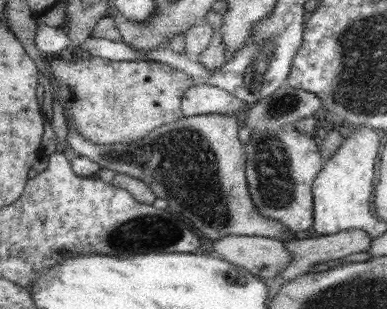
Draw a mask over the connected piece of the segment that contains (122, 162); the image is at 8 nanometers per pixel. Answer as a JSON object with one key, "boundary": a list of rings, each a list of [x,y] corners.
{"boundary":[[[208,114],[202,115],[200,117],[184,117],[181,120],[176,122],[172,122],[171,124],[162,125],[161,128],[154,129],[152,133],[146,134],[144,138],[141,138],[140,141],[130,142],[128,144],[110,144],[110,145],[99,145],[94,144],[94,142],[90,142],[88,138],[84,138],[84,136],[80,136],[78,132],[69,124],[69,119],[66,115],[66,121],[68,121],[68,134],[66,140],[68,142],[68,152],[70,154],[78,154],[85,156],[92,160],[92,162],[97,162],[100,165],[100,168],[108,168],[108,170],[112,170],[112,172],[117,172],[117,174],[123,174],[131,176],[132,178],[136,178],[144,182],[156,195],[156,198],[162,198],[162,200],[166,200],[168,202],[168,208],[170,210],[174,210],[174,212],[180,212],[182,216],[186,216],[188,220],[194,225],[196,230],[200,230],[204,236],[208,236],[210,240],[220,240],[226,236],[243,236],[243,237],[266,237],[266,238],[274,238],[280,240],[280,238],[288,238],[292,232],[290,229],[286,227],[286,225],[282,224],[280,221],[276,221],[273,218],[268,218],[266,215],[260,214],[256,208],[254,208],[254,204],[252,204],[252,200],[250,200],[250,194],[248,194],[248,184],[246,174],[244,174],[244,170],[246,170],[247,162],[246,162],[246,152],[244,152],[244,146],[242,146],[242,142],[238,140],[238,122],[236,122],[236,116],[222,116],[222,114]]]}

